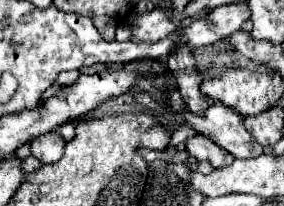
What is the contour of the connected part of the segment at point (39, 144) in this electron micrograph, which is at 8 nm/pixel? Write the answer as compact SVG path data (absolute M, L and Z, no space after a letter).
M57 131L39 135L29 145L31 155L37 157L41 163L57 163L63 155L63 147L65 147L65 139L59 137Z

